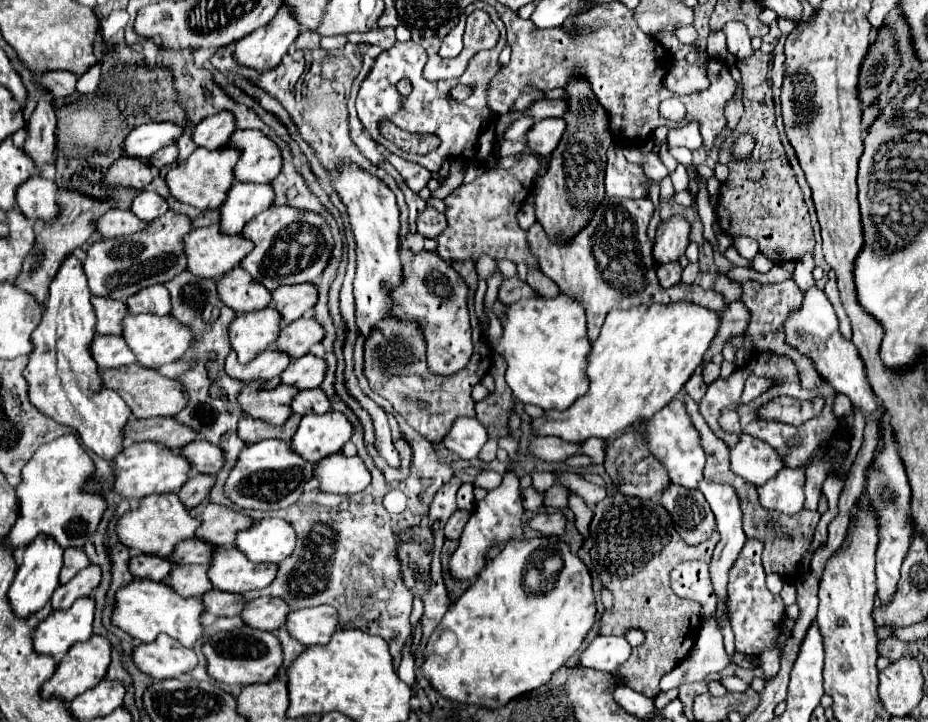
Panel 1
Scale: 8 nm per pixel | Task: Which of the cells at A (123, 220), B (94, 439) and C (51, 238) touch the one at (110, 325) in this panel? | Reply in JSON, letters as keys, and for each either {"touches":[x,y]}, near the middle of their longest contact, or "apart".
{"A":"apart","B":{"touches":[95,314]},"C":"apart"}

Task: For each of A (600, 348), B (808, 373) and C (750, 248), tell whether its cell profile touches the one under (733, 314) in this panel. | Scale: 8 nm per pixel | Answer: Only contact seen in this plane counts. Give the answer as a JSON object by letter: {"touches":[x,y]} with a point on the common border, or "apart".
{"A":{"touches":[718,327]},"B":{"touches":[749,313]},"C":"apart"}

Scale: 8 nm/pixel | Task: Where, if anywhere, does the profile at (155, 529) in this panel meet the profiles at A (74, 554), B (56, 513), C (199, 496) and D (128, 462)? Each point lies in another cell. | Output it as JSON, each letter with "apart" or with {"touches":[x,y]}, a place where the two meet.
{"A":"apart","B":"apart","C":{"touches":[182,501]},"D":{"touches":[159,493]}}

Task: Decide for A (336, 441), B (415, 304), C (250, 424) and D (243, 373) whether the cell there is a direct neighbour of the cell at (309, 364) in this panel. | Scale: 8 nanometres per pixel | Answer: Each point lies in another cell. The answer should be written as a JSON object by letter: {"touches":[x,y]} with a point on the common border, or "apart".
{"A":"apart","B":"apart","C":"apart","D":{"touches":[285,369]}}

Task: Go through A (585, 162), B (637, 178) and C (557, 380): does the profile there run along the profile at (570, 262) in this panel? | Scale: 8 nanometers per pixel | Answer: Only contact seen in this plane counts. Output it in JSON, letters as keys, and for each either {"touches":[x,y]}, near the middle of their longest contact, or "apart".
{"A":{"touches":[577,234]},"B":{"touches":[626,198]},"C":{"touches":[584,313]}}

